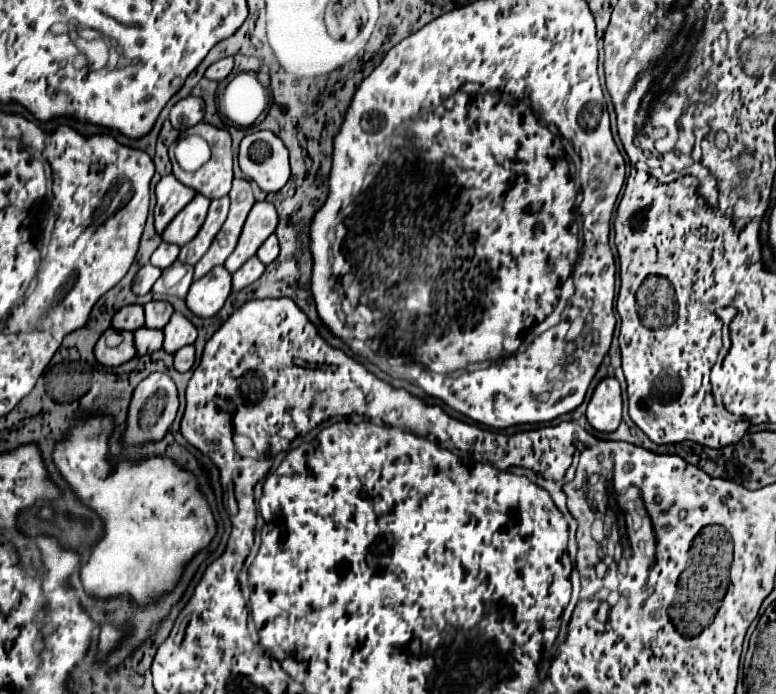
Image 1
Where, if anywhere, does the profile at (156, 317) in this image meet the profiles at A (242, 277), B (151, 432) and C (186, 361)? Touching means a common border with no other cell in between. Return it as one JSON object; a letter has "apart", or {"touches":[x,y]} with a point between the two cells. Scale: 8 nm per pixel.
{"A":"apart","B":"apart","C":"apart"}

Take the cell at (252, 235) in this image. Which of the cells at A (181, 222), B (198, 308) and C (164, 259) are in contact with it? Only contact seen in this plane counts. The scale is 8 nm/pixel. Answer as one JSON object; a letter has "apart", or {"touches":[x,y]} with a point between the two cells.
{"A":"apart","B":{"touches":[227,269]},"C":"apart"}

